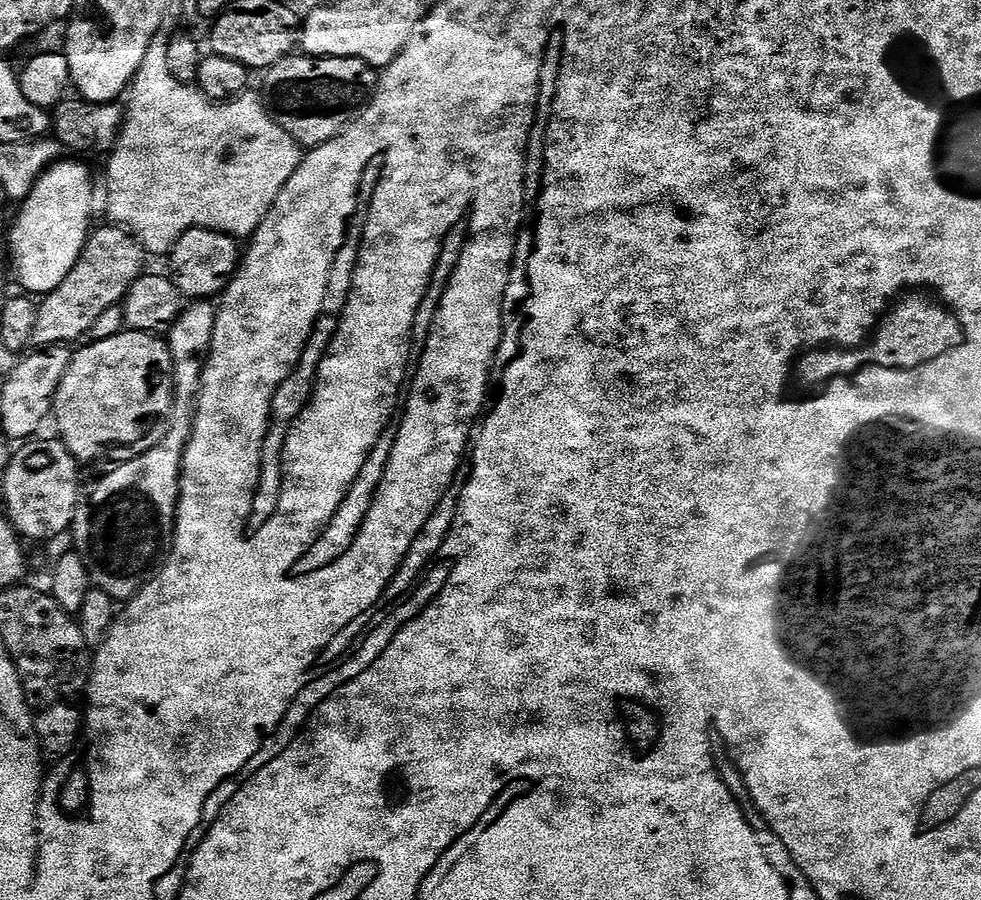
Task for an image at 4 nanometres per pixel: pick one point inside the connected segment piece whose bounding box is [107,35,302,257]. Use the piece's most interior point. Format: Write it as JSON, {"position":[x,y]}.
{"position":[182,161]}

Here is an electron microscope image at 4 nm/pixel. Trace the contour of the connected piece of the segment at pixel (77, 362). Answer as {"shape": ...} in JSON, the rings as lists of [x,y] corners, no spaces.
{"shape":[[[125,330],[119,332],[114,338],[106,338],[105,340],[92,340],[85,343],[81,352],[78,350],[72,352],[72,361],[66,370],[66,374],[62,378],[62,382],[56,391],[56,399],[54,401],[54,421],[60,427],[58,433],[59,439],[70,450],[70,454],[75,456],[77,461],[92,460],[95,456],[103,454],[107,448],[112,448],[115,444],[136,444],[148,431],[151,430],[152,424],[156,424],[164,415],[167,417],[172,412],[172,402],[176,399],[176,379],[174,378],[174,362],[172,355],[168,349],[167,343],[159,335],[150,332],[134,332]]]}

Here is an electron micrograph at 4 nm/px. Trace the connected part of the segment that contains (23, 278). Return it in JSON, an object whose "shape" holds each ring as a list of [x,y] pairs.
{"shape":[[[68,159],[57,160],[40,175],[34,190],[19,205],[20,213],[8,232],[12,268],[17,282],[24,287],[21,289],[28,294],[47,294],[62,286],[66,274],[74,270],[93,227],[92,172],[80,161],[83,159]]]}

